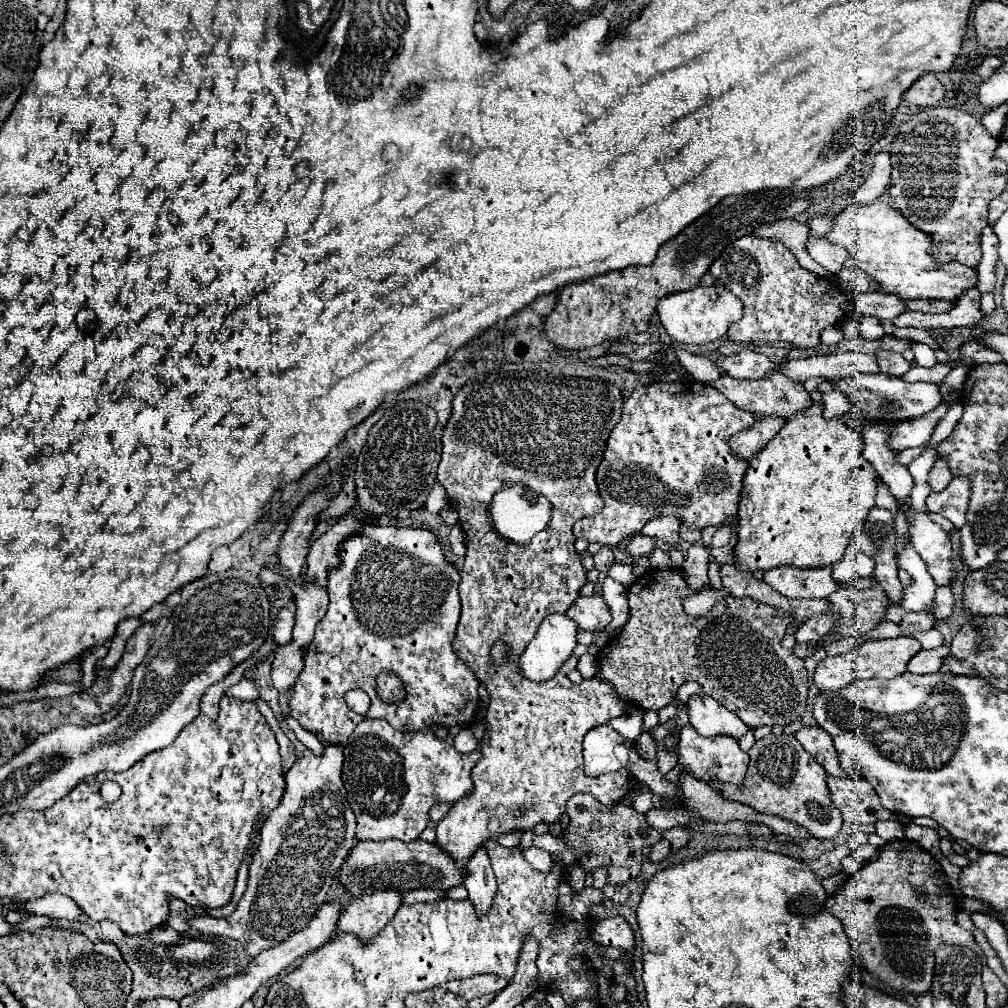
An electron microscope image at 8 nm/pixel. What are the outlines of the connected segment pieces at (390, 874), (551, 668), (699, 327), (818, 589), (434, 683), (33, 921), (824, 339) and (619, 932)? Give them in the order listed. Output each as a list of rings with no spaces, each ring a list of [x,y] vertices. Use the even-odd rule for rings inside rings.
[[[420,838],[408,844],[400,840],[382,840],[382,842],[360,840],[350,850],[336,876],[352,898],[360,898],[364,894],[372,894],[378,890],[396,890],[396,892],[410,892],[416,888],[448,890],[456,884],[462,884],[460,864],[452,862],[450,856],[442,852],[436,844],[430,844]]]
[[[550,614],[538,634],[520,654],[520,672],[526,680],[542,682],[552,678],[576,646],[576,622],[566,614]]]
[[[696,286],[692,290],[674,292],[658,300],[658,316],[660,324],[666,328],[668,336],[674,342],[682,344],[708,344],[722,338],[730,324],[742,318],[742,304],[740,300],[722,286]]]
[[[774,568],[764,574],[764,582],[786,598],[828,598],[838,590],[830,572],[830,568]]]
[[[364,526],[362,532],[348,536],[338,548],[340,564],[328,568],[328,596],[330,606],[326,616],[318,622],[314,640],[304,648],[304,668],[292,684],[292,698],[288,702],[290,716],[312,734],[320,734],[326,744],[346,744],[362,716],[352,712],[344,694],[354,688],[364,688],[372,700],[368,718],[386,720],[400,732],[414,732],[420,728],[438,726],[470,726],[478,714],[478,678],[470,666],[454,654],[452,642],[460,620],[458,570],[444,558],[436,536],[424,528],[400,526]],[[380,672],[396,672],[404,682],[404,698],[400,702],[384,702],[376,692],[376,676]]]
[[[32,916],[32,918],[18,923],[16,928],[12,930],[12,933],[16,933],[22,930],[37,930],[37,927],[42,928],[50,926],[54,926],[54,920],[50,920],[50,918],[46,916]]]
[[[832,326],[832,328],[824,328],[820,332],[820,342],[822,344],[836,344],[842,340],[842,330],[840,326]]]
[[[612,916],[596,922],[592,926],[592,934],[596,942],[608,944],[608,946],[620,946],[624,950],[634,948],[634,932],[632,926],[622,916]]]

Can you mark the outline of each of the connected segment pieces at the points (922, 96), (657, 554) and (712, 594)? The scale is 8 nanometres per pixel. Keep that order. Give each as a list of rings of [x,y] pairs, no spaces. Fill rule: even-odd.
[[[934,74],[920,76],[904,94],[904,100],[916,104],[916,106],[938,106],[944,98],[944,86]]]
[[[654,550],[652,556],[650,556],[650,562],[652,562],[654,568],[660,568],[660,570],[670,568],[670,554],[664,552],[664,550]]]
[[[708,588],[704,592],[694,592],[688,598],[684,598],[684,610],[690,616],[704,616],[716,606],[716,602],[720,598],[722,598],[722,592],[716,592],[712,588]]]

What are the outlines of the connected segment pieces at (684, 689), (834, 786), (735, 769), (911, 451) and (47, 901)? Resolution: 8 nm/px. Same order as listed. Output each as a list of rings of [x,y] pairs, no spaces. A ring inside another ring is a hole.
[[[686,682],[677,691],[676,698],[679,704],[685,704],[694,694],[700,694],[701,686],[697,682]]]
[[[828,778],[832,802],[842,812],[846,824],[874,824],[878,820],[898,820],[896,812],[880,808],[872,784],[864,778]]]
[[[684,726],[680,732],[680,758],[678,764],[672,772],[668,772],[664,778],[676,788],[680,788],[680,776],[682,774],[692,774],[696,780],[702,782],[730,782],[734,786],[742,786],[746,770],[748,770],[748,754],[740,750],[738,742],[732,740],[730,736],[714,736],[714,738],[704,738],[700,736],[692,726]]]
[[[924,444],[924,446],[918,446],[915,448],[908,448],[905,449],[904,451],[900,452],[897,454],[897,460],[900,462],[902,465],[908,465],[910,462],[912,462],[915,458],[920,456],[922,452],[924,452],[924,448],[926,448],[928,444]]]
[[[46,894],[46,896],[38,898],[38,900],[30,900],[30,902],[26,902],[24,910],[34,912],[34,914],[46,914],[46,916],[58,918],[58,920],[66,918],[70,922],[78,920],[84,914],[80,910],[80,906],[72,898],[68,898],[64,894]]]

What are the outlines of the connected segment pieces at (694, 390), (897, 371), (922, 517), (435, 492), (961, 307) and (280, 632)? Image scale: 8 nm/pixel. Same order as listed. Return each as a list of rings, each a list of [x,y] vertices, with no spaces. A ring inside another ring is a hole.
[[[684,380],[670,384],[638,384],[636,390],[624,400],[622,418],[610,432],[606,442],[604,460],[596,472],[600,496],[604,500],[602,512],[592,518],[582,518],[574,524],[574,536],[588,542],[600,542],[616,546],[624,536],[638,534],[652,516],[672,514],[686,522],[690,528],[720,526],[738,512],[742,476],[748,462],[732,456],[728,440],[738,430],[750,428],[754,416],[736,408],[726,396],[714,390],[710,384]]]
[[[878,350],[876,360],[880,366],[880,372],[890,374],[890,376],[902,376],[910,370],[910,364],[902,358],[902,354],[896,354],[890,350]]]
[[[918,514],[912,520],[910,536],[912,536],[912,546],[926,562],[928,572],[932,574],[936,584],[948,586],[954,580],[952,546],[948,534],[938,524],[930,522],[926,514]]]
[[[436,482],[430,490],[430,496],[426,500],[426,510],[432,512],[432,514],[438,514],[442,508],[448,506],[448,500],[446,500],[446,490],[440,482]]]
[[[976,288],[964,292],[964,296],[954,304],[950,312],[944,314],[924,314],[924,312],[904,312],[896,316],[894,326],[912,328],[956,328],[956,326],[980,326],[984,322],[984,312],[980,310],[980,292]]]
[[[294,596],[288,600],[288,604],[284,608],[280,608],[278,618],[274,622],[274,630],[272,630],[272,640],[278,646],[284,646],[292,640],[292,628],[294,628],[294,618],[296,618],[296,600]]]

